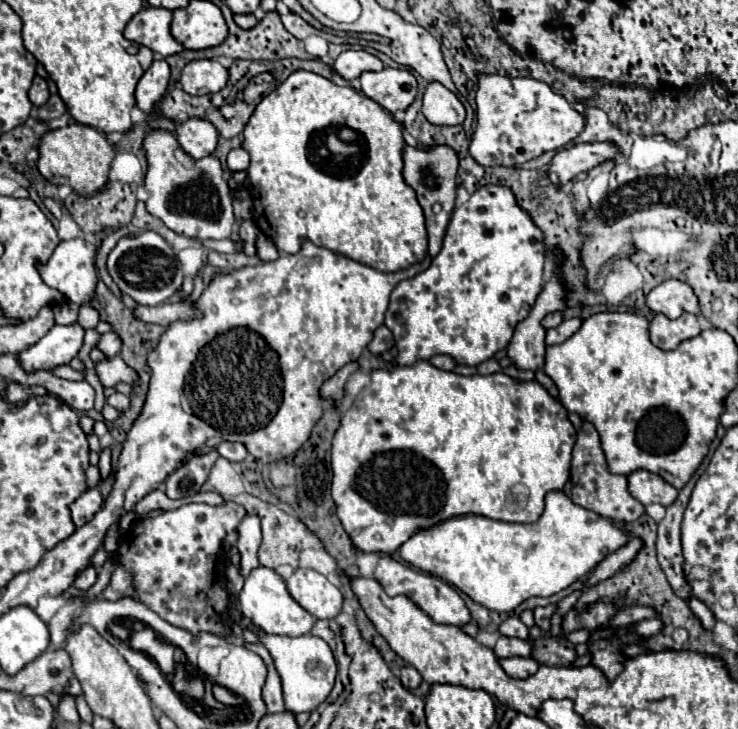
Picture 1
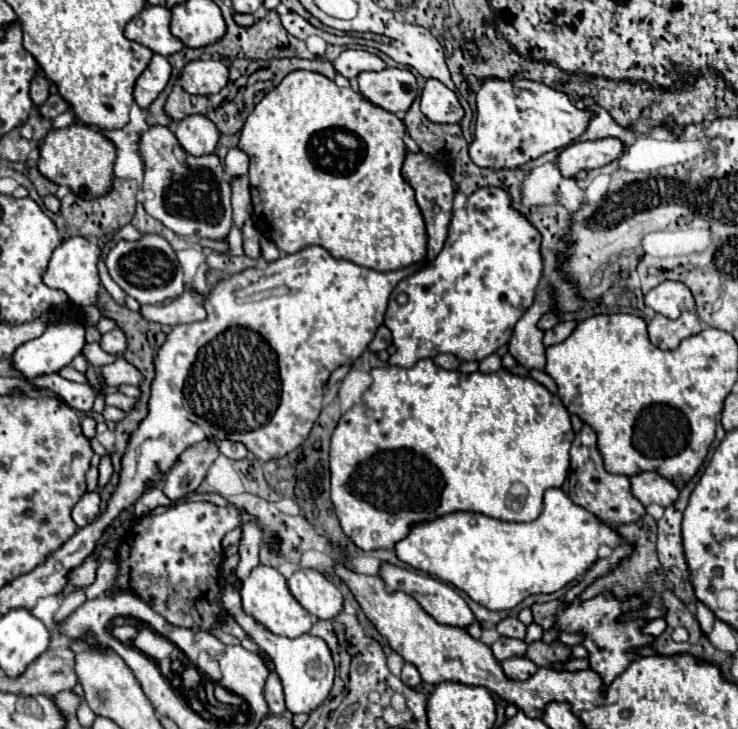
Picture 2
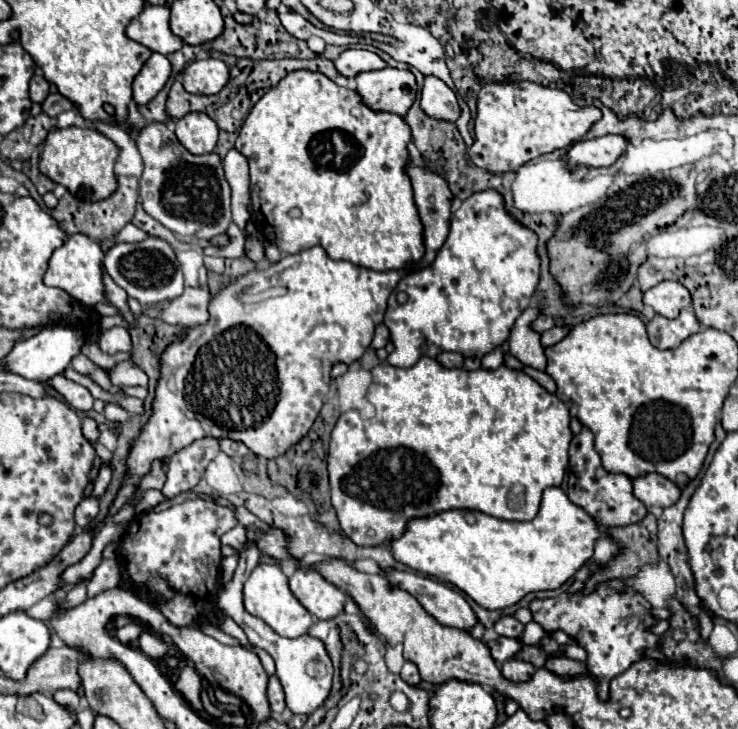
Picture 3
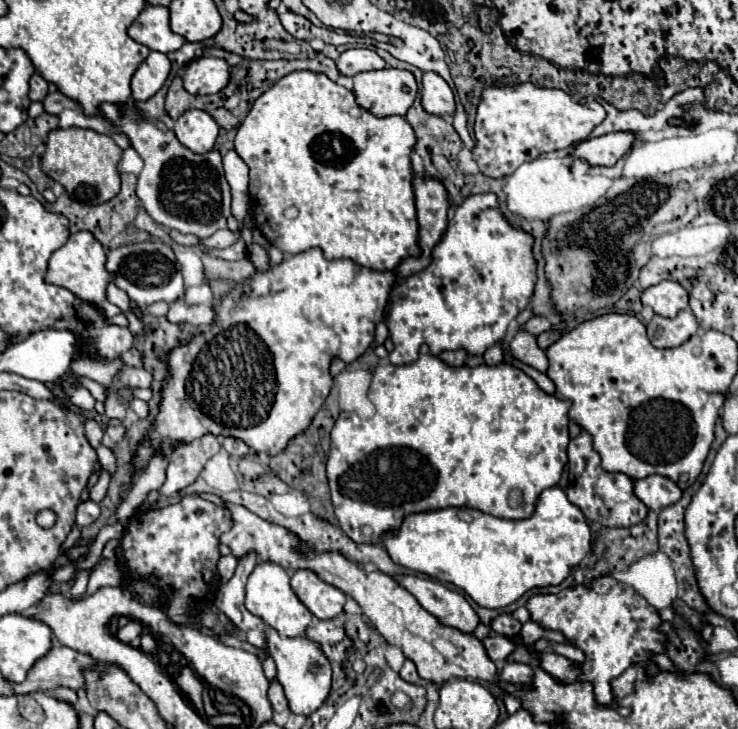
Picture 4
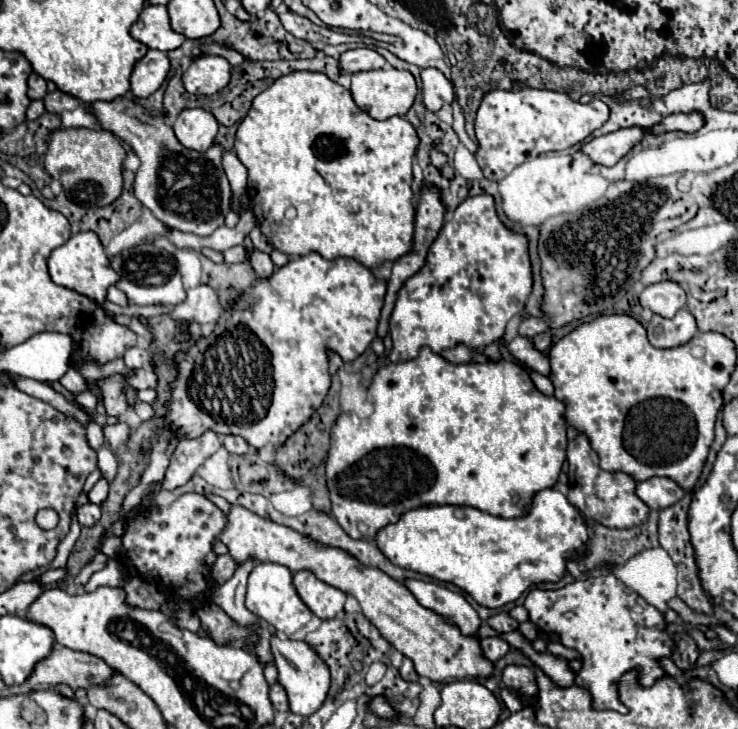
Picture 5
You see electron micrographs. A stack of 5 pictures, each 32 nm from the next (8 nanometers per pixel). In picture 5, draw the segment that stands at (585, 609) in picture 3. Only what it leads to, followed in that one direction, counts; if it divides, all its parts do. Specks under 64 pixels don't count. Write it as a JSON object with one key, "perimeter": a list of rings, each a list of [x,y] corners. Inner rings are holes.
{"perimeter":[[[612,574],[606,576],[590,576],[568,584],[560,590],[532,590],[524,602],[524,608],[530,612],[530,620],[546,632],[556,630],[560,634],[560,642],[568,648],[574,648],[582,654],[582,670],[576,676],[576,684],[588,684],[592,688],[592,704],[596,708],[624,708],[616,696],[616,680],[630,668],[640,672],[640,684],[654,684],[664,670],[658,664],[660,656],[670,656],[672,652],[672,638],[666,634],[666,622],[660,610],[652,608],[642,596],[636,596],[632,588],[620,584]]]}

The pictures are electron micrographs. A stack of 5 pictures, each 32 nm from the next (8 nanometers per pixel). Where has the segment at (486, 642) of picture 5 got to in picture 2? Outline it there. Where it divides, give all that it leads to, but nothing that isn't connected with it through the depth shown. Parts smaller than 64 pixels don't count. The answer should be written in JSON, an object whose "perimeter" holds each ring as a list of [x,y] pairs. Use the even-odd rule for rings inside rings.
{"perimeter":[[[500,636],[496,644],[492,646],[496,660],[506,660],[512,656],[526,656],[526,650],[528,650],[528,644],[524,640],[516,640],[508,636]]]}

